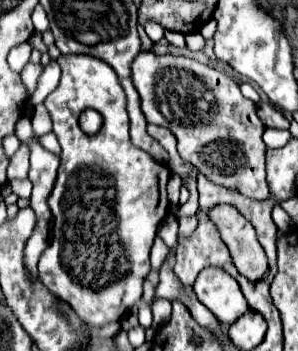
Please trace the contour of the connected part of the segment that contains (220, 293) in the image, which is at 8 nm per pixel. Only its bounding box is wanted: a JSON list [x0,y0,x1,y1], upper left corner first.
[193,269,249,325]

